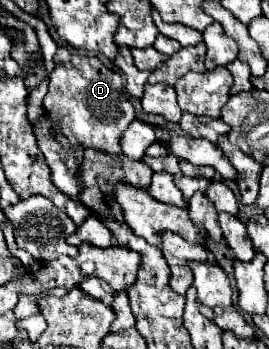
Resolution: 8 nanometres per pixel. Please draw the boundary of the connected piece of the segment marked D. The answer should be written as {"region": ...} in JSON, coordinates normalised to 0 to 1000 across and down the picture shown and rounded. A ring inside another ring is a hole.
{"region":[[[216,135],[201,158],[201,203],[186,215],[178,272],[164,278],[164,312],[223,347],[223,375],[253,393],[260,415],[349,421],[394,438],[446,438],[446,393],[461,370],[498,347],[498,307],[461,272],[454,221],[401,198],[364,163],[268,152],[245,135]]]}

